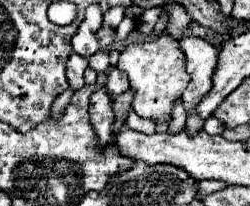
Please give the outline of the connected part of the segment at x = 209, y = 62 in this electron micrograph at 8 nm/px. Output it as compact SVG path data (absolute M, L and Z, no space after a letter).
M185 35L179 45L187 57L187 73L191 75L191 81L183 91L183 103L187 109L187 129L195 133L203 127L203 119L195 117L193 107L207 93L207 89L211 89L211 77L217 67L219 51L211 43L195 35Z

